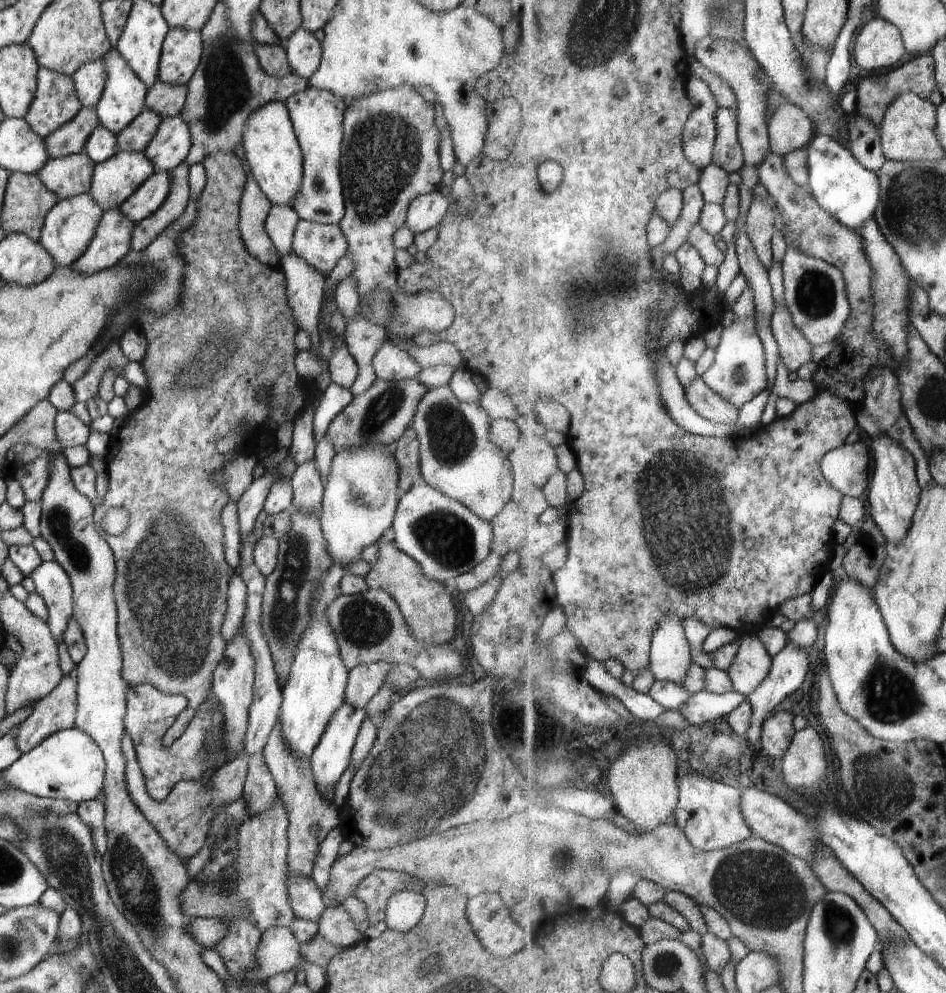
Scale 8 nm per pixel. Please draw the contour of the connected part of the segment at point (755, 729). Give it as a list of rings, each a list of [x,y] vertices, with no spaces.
[[[796,644],[794,646],[790,646],[790,648],[786,647],[782,652],[774,657],[774,666],[770,676],[762,682],[760,688],[754,692],[754,694],[749,695],[749,701],[754,706],[754,718],[752,718],[750,732],[742,741],[742,743],[746,743],[747,741],[750,743],[752,747],[752,760],[754,764],[759,765],[762,762],[762,736],[764,736],[764,724],[766,721],[776,713],[776,708],[786,700],[786,698],[790,698],[794,692],[798,692],[802,686],[804,686],[804,682],[806,682],[806,678],[808,678],[808,674],[810,674],[810,666],[812,666],[812,660],[810,660],[810,654],[804,652],[804,650],[798,650],[796,648]]]

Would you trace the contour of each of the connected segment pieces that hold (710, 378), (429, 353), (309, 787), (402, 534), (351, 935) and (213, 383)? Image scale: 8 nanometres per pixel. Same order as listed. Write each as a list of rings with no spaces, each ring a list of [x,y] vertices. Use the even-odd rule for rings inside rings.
[[[750,284],[733,308],[736,310],[736,314],[742,316],[742,322],[738,322],[738,326],[723,328],[721,343],[717,348],[717,360],[703,377],[712,390],[722,394],[726,400],[731,400],[738,410],[742,410],[745,404],[768,389],[768,372],[766,372],[768,358],[766,358],[762,338],[758,335],[754,288]]]
[[[438,343],[429,347],[416,345],[405,350],[422,369],[438,365],[450,365],[452,368],[458,368],[458,365],[463,363],[461,354],[450,344]]]
[[[276,722],[274,730],[270,732],[266,748],[264,748],[264,762],[270,770],[277,788],[277,795],[280,796],[288,814],[288,830],[286,830],[288,868],[292,874],[302,874],[304,878],[312,878],[312,868],[314,868],[314,860],[316,860],[320,844],[330,834],[330,830],[342,823],[340,814],[343,811],[339,811],[320,798],[314,786],[314,776],[310,774],[310,759],[298,758],[296,754],[290,754],[290,750],[286,750],[286,742],[282,742],[280,722]]]
[[[419,483],[399,497],[391,527],[396,548],[418,562],[426,578],[441,583],[476,568],[492,552],[492,525],[426,483]]]
[[[342,905],[334,906],[334,908],[327,907],[320,922],[316,923],[324,940],[336,948],[348,948],[364,938],[356,930],[350,914]]]
[[[214,152],[203,162],[207,181],[198,203],[198,212],[194,218],[194,224],[186,230],[180,232],[178,238],[178,253],[184,262],[184,272],[182,275],[182,287],[180,298],[178,298],[178,308],[170,310],[168,314],[152,314],[150,310],[139,311],[136,318],[136,327],[146,338],[148,350],[146,356],[142,358],[140,366],[146,372],[146,384],[148,390],[144,401],[136,407],[126,417],[124,426],[120,426],[117,431],[113,431],[109,443],[108,454],[105,456],[105,462],[108,473],[108,492],[102,502],[94,505],[94,526],[100,530],[100,536],[108,543],[115,558],[116,578],[113,585],[113,596],[117,608],[117,633],[119,636],[120,650],[122,650],[122,680],[128,684],[128,688],[137,684],[150,684],[161,690],[166,695],[182,695],[187,700],[187,707],[177,716],[174,724],[167,730],[162,738],[162,746],[170,746],[177,738],[180,738],[192,718],[196,716],[198,708],[206,700],[210,688],[213,684],[214,670],[226,650],[225,639],[222,638],[222,626],[226,620],[226,596],[228,596],[228,583],[235,574],[235,569],[231,567],[224,558],[224,546],[222,546],[223,528],[220,514],[222,508],[230,502],[230,496],[226,494],[224,486],[214,482],[212,474],[222,470],[228,460],[232,460],[237,453],[234,450],[220,454],[217,449],[217,442],[227,436],[236,426],[246,426],[250,432],[248,436],[253,440],[262,429],[269,428],[272,432],[278,432],[281,425],[287,421],[293,421],[296,414],[303,408],[312,403],[315,394],[314,381],[300,380],[294,367],[294,358],[298,354],[298,348],[294,342],[294,336],[297,333],[297,326],[294,324],[294,314],[288,296],[286,294],[286,275],[280,266],[270,266],[260,262],[250,254],[246,248],[245,242],[242,242],[242,236],[238,228],[240,201],[244,186],[246,186],[247,176],[242,168],[241,161],[233,152]],[[264,388],[268,390],[267,400],[258,398],[258,390]],[[112,508],[124,508],[128,512],[128,528],[120,536],[110,536],[102,531],[102,518],[108,510]]]

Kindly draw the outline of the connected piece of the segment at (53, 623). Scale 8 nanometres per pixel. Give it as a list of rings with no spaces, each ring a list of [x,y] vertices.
[[[56,560],[42,561],[31,576],[36,591],[48,610],[47,625],[58,643],[64,638],[66,626],[73,616],[73,590],[66,571]]]

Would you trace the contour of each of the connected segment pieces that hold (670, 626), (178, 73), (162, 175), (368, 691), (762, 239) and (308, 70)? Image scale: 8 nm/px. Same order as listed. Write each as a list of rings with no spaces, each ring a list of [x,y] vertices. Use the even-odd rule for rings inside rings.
[[[670,612],[654,634],[651,664],[658,680],[684,682],[694,664],[684,624],[684,618],[678,612]]]
[[[169,28],[158,64],[158,82],[186,86],[200,64],[202,38],[199,31]]]
[[[155,172],[147,178],[138,189],[134,191],[118,207],[122,218],[130,218],[130,222],[138,224],[142,219],[148,218],[162,206],[170,192],[170,172]]]
[[[374,662],[374,664],[354,667],[348,674],[344,702],[350,704],[352,708],[366,710],[370,699],[374,698],[382,688],[392,666],[393,664],[388,662]]]
[[[757,195],[755,198],[748,213],[748,234],[750,234],[750,238],[752,238],[752,242],[754,242],[756,250],[760,254],[760,260],[770,270],[774,265],[773,242],[774,236],[778,232],[778,214],[774,212],[774,201],[768,202],[766,198],[758,198]]]
[[[298,27],[284,44],[290,68],[298,76],[309,79],[320,66],[322,45],[313,32]]]

